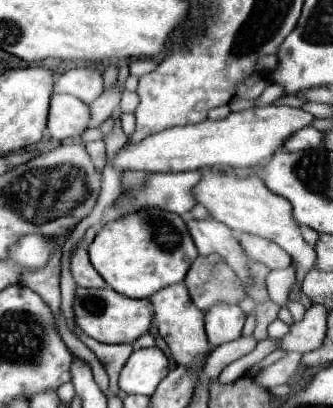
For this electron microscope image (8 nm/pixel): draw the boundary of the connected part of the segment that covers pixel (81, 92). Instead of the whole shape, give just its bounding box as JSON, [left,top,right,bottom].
[55,68,103,104]

